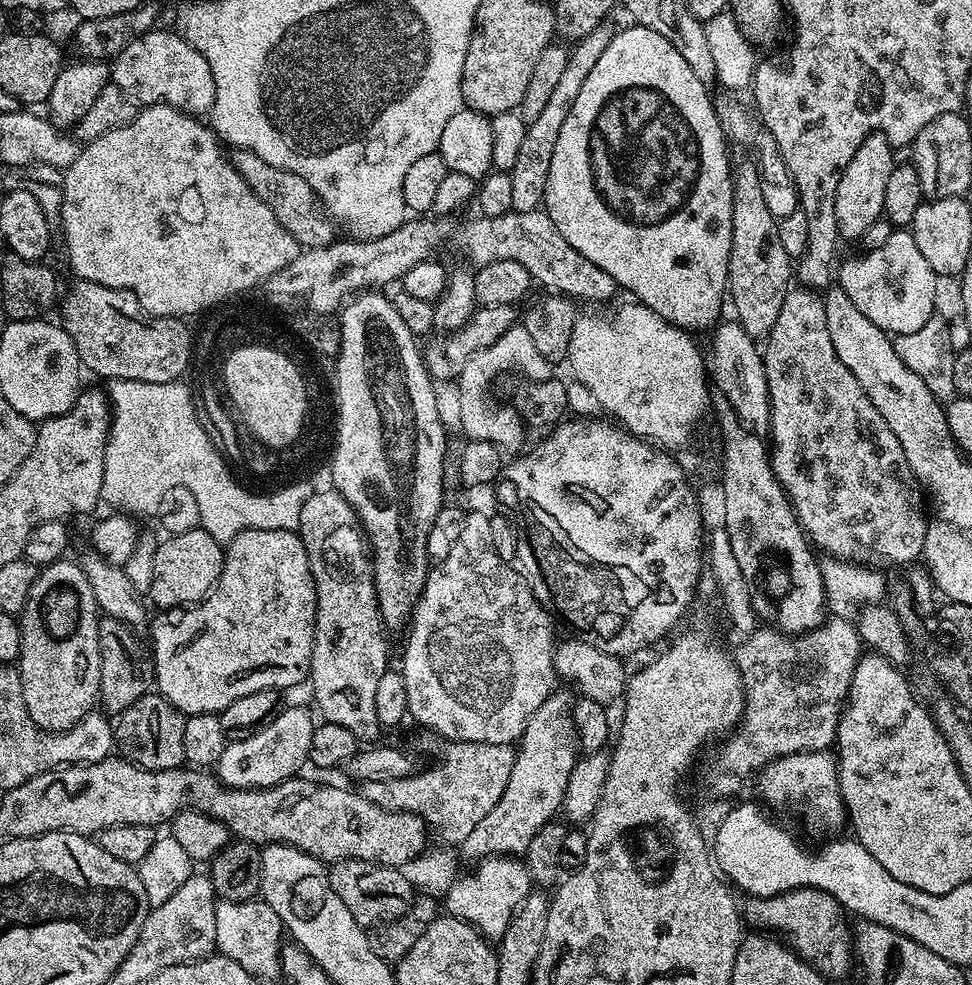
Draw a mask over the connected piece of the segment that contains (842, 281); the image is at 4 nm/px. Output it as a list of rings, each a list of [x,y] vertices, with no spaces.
[[[892,230],[890,232],[892,233],[877,248],[870,249],[865,256],[856,256],[853,260],[846,261],[841,268],[839,265],[838,287],[846,290],[846,294],[850,294],[850,302],[854,302],[854,306],[858,306],[858,310],[862,310],[862,314],[866,314],[870,322],[874,322],[874,326],[878,326],[893,337],[898,337],[902,334],[914,334],[914,330],[922,330],[922,326],[926,326],[928,319],[937,311],[938,277],[930,266],[930,262],[922,258],[922,250],[918,250],[918,242],[914,242],[911,231]]]

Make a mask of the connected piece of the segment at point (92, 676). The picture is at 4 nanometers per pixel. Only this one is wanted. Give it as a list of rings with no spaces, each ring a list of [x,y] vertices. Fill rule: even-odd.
[[[61,558],[39,569],[23,612],[19,613],[20,655],[18,671],[22,694],[30,718],[47,732],[64,732],[97,707],[100,699],[100,651],[98,626],[101,613],[96,606],[94,590],[75,559]]]

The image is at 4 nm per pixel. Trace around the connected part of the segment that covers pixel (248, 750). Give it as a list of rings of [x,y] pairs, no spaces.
[[[281,707],[276,717],[262,730],[250,734],[245,740],[229,740],[222,750],[222,758],[214,766],[215,775],[221,784],[228,788],[272,788],[284,780],[293,779],[304,765],[308,764],[310,754],[310,738],[314,734],[316,724],[312,720],[313,713],[304,708]]]

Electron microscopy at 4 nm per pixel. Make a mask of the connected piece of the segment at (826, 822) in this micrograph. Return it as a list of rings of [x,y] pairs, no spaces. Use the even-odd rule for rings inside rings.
[[[831,751],[795,752],[771,760],[760,769],[758,779],[760,781],[756,788],[760,791],[759,799],[773,813],[789,812],[790,815],[797,816],[804,823],[805,830],[816,836],[827,837],[839,833],[836,831],[843,824],[845,827],[846,809],[840,793],[840,769],[837,768],[835,755]]]

